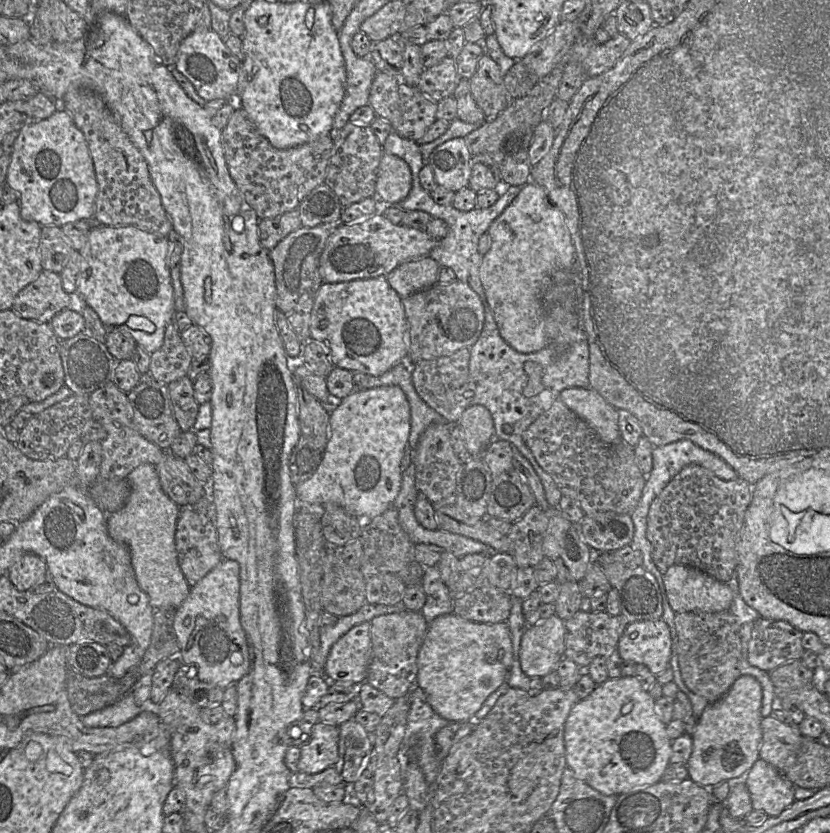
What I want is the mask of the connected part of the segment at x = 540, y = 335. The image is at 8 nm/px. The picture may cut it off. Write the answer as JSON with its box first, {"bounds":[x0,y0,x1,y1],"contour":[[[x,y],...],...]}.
{"bounds":[480,183,575,353],"contour":[[[527,183],[522,186],[519,194],[514,200],[504,209],[500,216],[498,216],[489,226],[488,233],[491,238],[491,245],[486,254],[482,257],[480,266],[480,279],[484,288],[487,303],[492,311],[493,317],[497,324],[501,337],[517,352],[532,353],[545,348],[548,345],[548,338],[546,335],[546,314],[543,306],[543,295],[547,288],[551,285],[552,277],[558,271],[574,271],[575,272],[575,249],[571,239],[566,220],[562,212],[556,208],[548,198],[546,191],[535,183]]]}

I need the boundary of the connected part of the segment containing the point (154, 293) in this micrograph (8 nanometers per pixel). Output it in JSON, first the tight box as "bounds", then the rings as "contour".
{"bounds":[77,226,175,354],"contour":[[[100,226],[92,228],[81,254],[77,292],[99,316],[107,331],[128,333],[146,352],[152,354],[163,344],[166,326],[175,312],[173,287],[168,266],[167,237],[135,226]]]}

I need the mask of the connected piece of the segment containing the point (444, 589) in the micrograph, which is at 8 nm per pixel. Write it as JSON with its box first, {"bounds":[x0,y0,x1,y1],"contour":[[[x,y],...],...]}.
{"bounds":[420,566,454,627],"contour":[[[430,566],[424,568],[422,586],[425,591],[426,600],[420,613],[425,618],[428,627],[429,623],[438,616],[453,613],[454,600],[452,598],[452,592],[441,579],[440,571],[438,570],[437,566]]]}

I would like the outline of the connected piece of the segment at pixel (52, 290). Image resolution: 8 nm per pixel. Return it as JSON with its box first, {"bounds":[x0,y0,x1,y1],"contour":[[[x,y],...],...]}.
{"bounds":[11,270,70,323],"contour":[[[42,270],[39,276],[15,297],[11,309],[20,317],[38,323],[50,323],[51,319],[64,309],[69,308],[70,296],[62,286],[58,273]]]}

